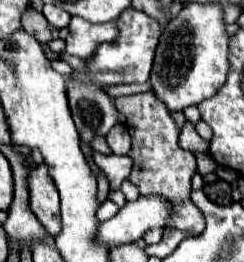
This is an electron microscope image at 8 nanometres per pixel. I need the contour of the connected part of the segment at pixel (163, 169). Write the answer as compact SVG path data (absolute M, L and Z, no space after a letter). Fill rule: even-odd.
M153 92L135 94L135 96L119 96L114 99L114 104L119 112L125 114L125 126L133 138L133 146L129 150L129 156L133 158L133 172L129 180L139 186L141 194L163 194L167 196L175 206L175 216L169 222L169 226L191 232L193 236L199 236L205 228L205 220L201 210L189 200L191 192L191 176L197 172L195 156L189 150L183 150L179 146L179 126L171 118L169 110L165 110L163 102L157 100Z

